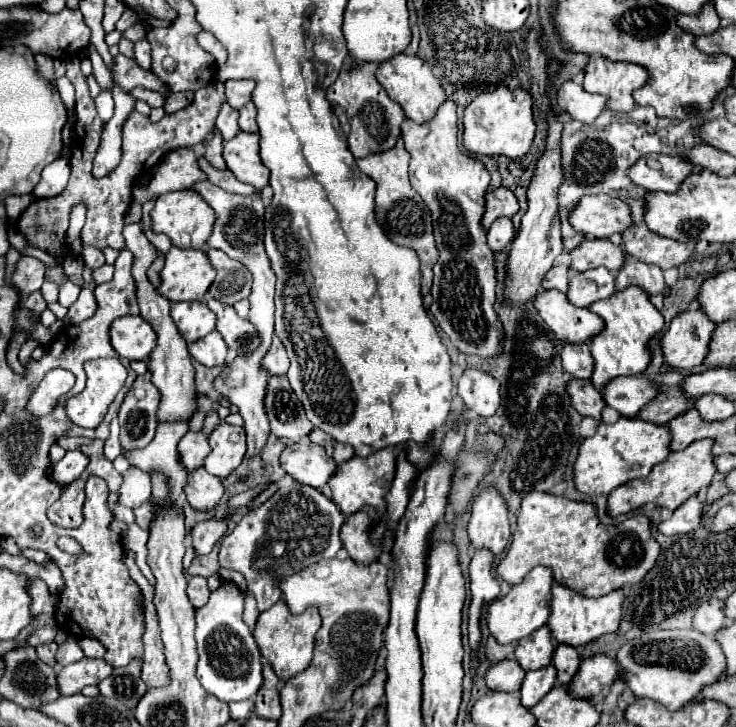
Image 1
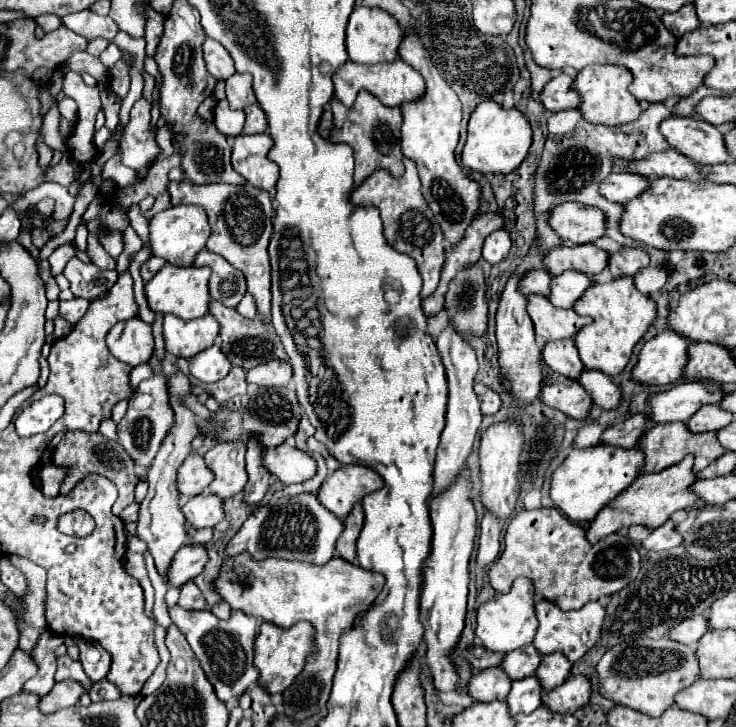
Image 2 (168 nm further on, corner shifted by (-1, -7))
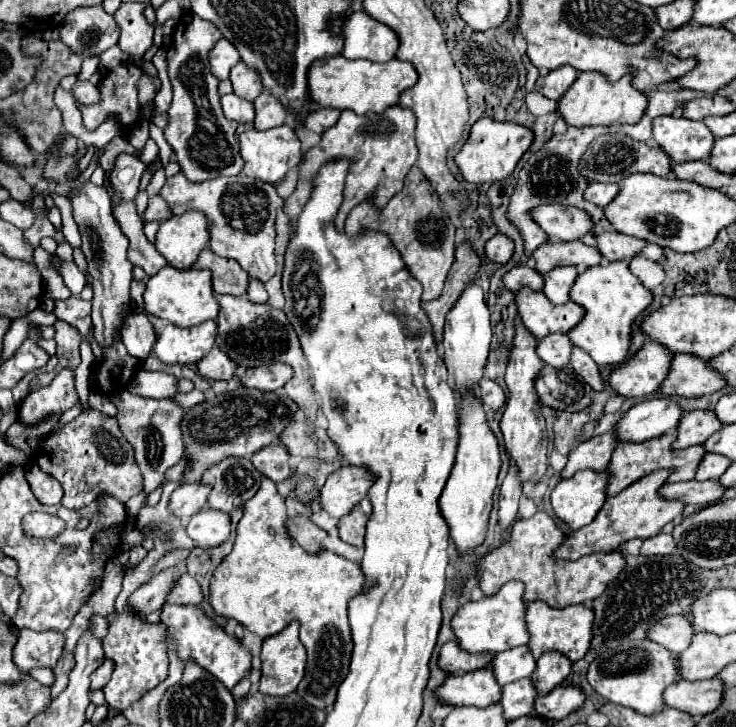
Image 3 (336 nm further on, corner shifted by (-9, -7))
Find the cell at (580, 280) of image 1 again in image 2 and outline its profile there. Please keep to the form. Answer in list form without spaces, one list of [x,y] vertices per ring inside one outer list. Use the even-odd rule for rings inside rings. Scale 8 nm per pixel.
[[[563,272],[551,278],[551,294],[549,302],[557,308],[571,308],[575,300],[591,286],[591,278],[581,272]]]

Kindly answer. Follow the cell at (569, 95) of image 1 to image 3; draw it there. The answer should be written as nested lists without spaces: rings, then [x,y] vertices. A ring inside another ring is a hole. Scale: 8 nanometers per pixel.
[[[563,66],[563,68],[557,68],[555,72],[547,72],[545,76],[539,76],[537,90],[541,88],[541,94],[551,100],[561,100],[561,96],[569,90],[575,78],[577,78],[577,70]]]

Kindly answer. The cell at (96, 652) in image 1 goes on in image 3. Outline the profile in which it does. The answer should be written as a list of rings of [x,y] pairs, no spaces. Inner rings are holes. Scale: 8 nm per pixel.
[[[105,658],[103,664],[101,664],[93,674],[91,674],[91,690],[103,688],[103,686],[109,682],[113,670],[115,670],[115,664],[111,662],[111,658]]]

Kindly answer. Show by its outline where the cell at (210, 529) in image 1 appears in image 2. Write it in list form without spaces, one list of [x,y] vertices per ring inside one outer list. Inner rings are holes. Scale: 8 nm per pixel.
[[[183,546],[171,560],[171,568],[167,570],[167,584],[173,588],[183,586],[201,574],[207,564],[207,550],[203,546]]]

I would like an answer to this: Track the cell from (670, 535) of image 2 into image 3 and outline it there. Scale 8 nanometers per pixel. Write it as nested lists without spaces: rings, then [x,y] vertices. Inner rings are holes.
[[[657,534],[653,538],[647,538],[641,546],[643,556],[655,556],[655,554],[671,554],[675,550],[675,540],[671,534]]]

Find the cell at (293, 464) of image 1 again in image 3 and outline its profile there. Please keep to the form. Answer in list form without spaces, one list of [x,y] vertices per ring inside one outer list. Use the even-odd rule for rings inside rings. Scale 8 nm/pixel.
[[[281,442],[271,444],[271,446],[263,448],[261,452],[255,452],[251,462],[255,464],[257,470],[261,470],[273,482],[285,482],[291,476],[289,452]]]

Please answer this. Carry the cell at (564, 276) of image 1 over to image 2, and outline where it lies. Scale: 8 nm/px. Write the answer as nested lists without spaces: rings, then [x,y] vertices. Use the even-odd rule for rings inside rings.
[[[545,268],[531,270],[523,280],[519,282],[519,292],[523,294],[543,294],[549,296],[549,286],[551,286],[551,274]]]

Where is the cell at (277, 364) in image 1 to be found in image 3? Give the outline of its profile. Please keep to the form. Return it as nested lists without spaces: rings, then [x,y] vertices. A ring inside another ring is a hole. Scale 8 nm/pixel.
[[[269,364],[269,366],[259,366],[259,368],[247,368],[245,374],[241,376],[243,384],[249,388],[257,390],[267,390],[275,392],[277,388],[285,386],[293,378],[293,368],[289,364]]]

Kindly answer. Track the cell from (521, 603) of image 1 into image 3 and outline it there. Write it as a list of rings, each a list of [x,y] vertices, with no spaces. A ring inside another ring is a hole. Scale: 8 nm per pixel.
[[[511,580],[505,584],[495,596],[487,596],[479,602],[469,602],[457,610],[453,616],[453,630],[459,638],[459,646],[467,652],[505,652],[515,646],[523,646],[529,642],[529,632],[525,624],[525,600],[523,600],[525,584],[519,580]]]

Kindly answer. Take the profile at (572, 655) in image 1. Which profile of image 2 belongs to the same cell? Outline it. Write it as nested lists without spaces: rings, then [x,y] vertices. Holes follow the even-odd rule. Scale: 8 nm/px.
[[[553,652],[541,658],[541,664],[535,670],[535,676],[539,676],[539,682],[547,692],[561,686],[569,678],[569,670],[571,670],[571,662],[561,652]]]

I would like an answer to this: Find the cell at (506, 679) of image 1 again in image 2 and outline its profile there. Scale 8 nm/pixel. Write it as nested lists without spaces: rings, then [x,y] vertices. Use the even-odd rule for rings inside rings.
[[[489,668],[475,672],[467,684],[467,694],[477,702],[505,700],[511,688],[511,678],[505,676],[501,668]]]

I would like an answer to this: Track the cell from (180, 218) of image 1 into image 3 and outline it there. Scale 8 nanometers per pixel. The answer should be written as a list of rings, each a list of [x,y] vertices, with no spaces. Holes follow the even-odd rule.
[[[187,210],[161,222],[155,248],[177,270],[189,270],[201,250],[209,246],[209,224],[203,212]]]

